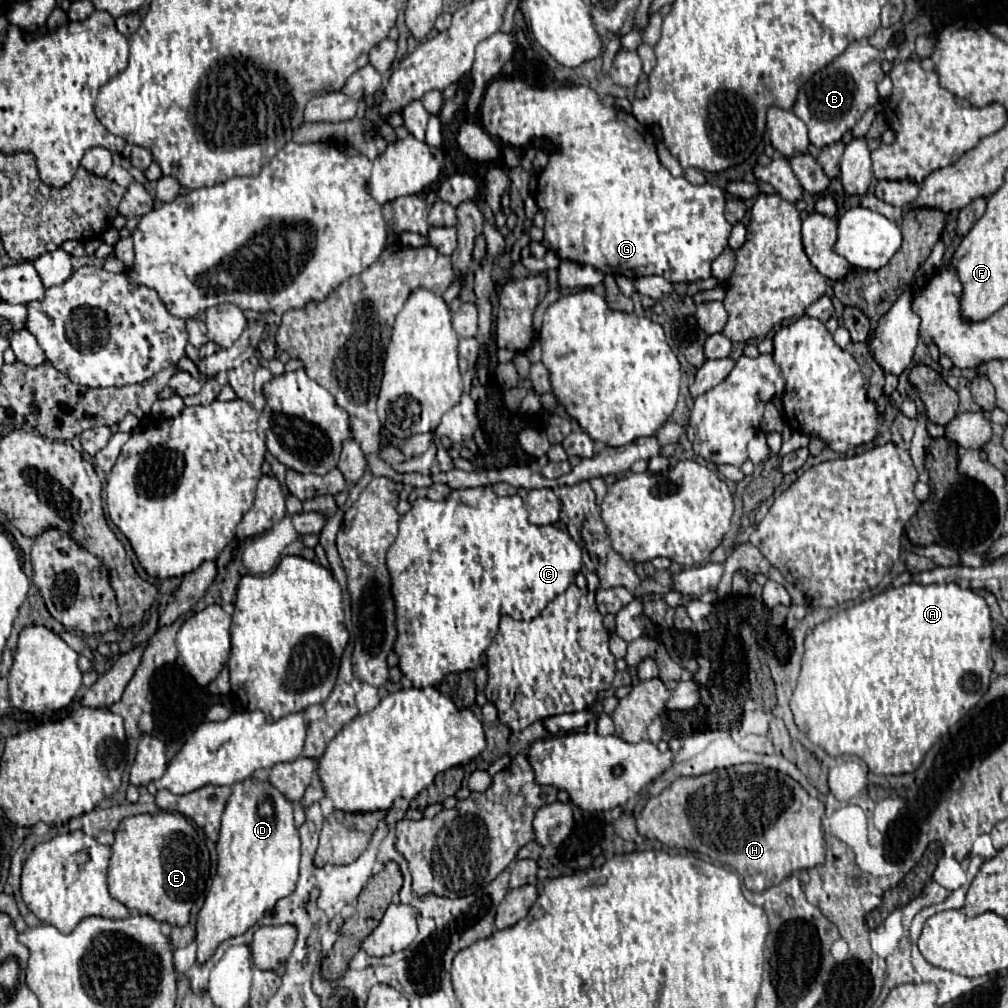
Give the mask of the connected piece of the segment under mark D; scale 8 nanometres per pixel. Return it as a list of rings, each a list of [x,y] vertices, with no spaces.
[[[255,777],[235,783],[231,799],[227,801],[223,819],[221,819],[217,855],[219,855],[217,873],[213,877],[213,885],[209,889],[205,905],[201,907],[197,915],[195,941],[197,941],[197,963],[201,965],[215,953],[215,949],[223,941],[243,935],[259,919],[263,919],[265,915],[271,915],[279,899],[289,897],[295,891],[297,879],[299,879],[301,839],[297,833],[297,827],[293,825],[293,805],[271,783],[261,783]]]

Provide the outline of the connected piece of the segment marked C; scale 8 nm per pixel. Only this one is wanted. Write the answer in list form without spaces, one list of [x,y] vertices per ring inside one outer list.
[[[475,487],[451,491],[447,501],[417,499],[411,511],[399,519],[397,539],[387,551],[387,569],[397,607],[399,669],[415,687],[437,687],[447,673],[477,667],[479,657],[497,635],[503,615],[529,621],[561,595],[581,569],[581,551],[565,531],[553,525],[531,525],[519,495],[499,497],[491,487]]]

